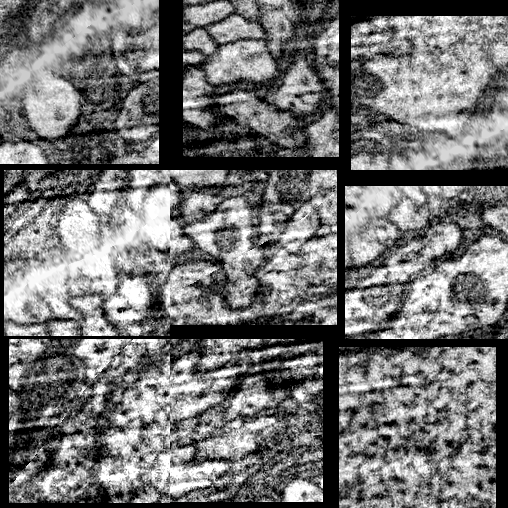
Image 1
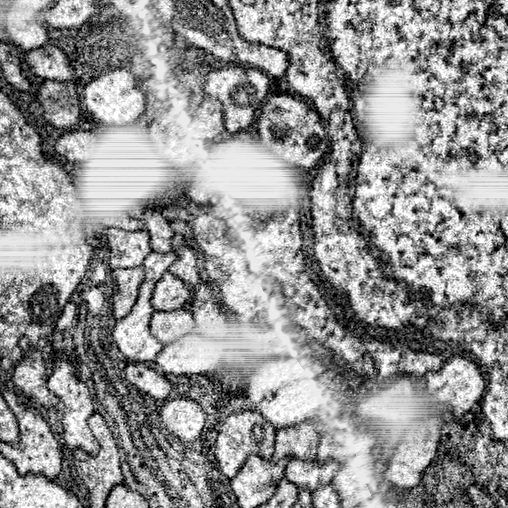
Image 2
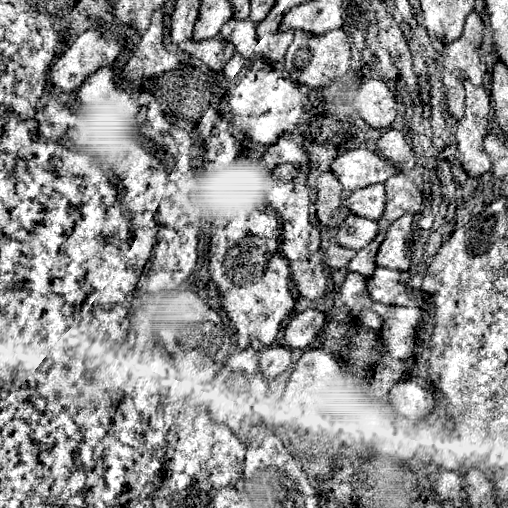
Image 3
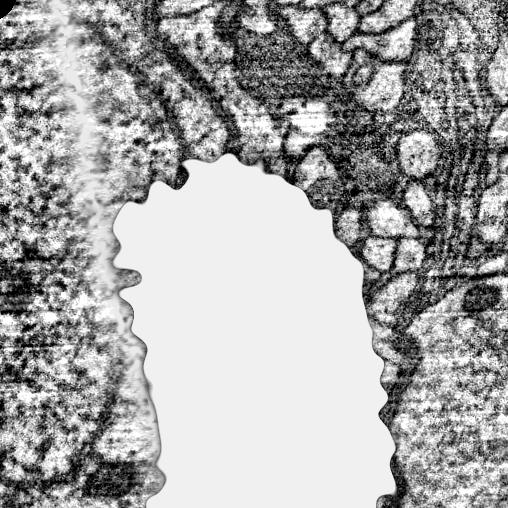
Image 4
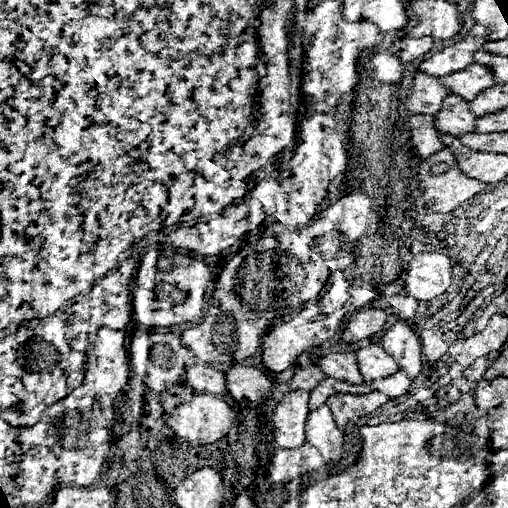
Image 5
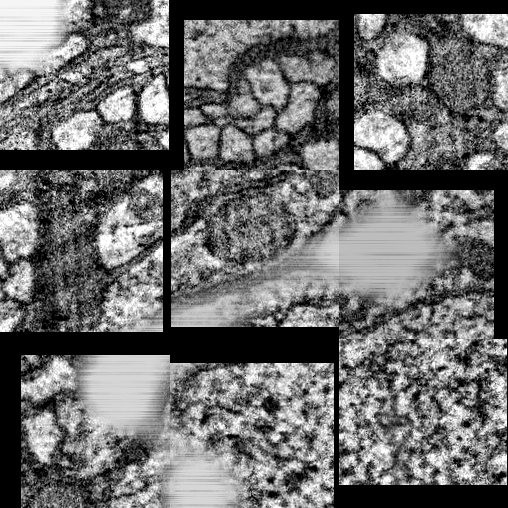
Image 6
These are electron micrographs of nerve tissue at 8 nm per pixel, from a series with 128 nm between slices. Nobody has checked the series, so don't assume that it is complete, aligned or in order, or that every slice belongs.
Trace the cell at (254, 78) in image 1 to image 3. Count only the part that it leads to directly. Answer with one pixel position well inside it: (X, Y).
(181, 21)

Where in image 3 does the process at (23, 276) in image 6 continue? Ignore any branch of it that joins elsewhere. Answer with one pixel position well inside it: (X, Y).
(271, 46)

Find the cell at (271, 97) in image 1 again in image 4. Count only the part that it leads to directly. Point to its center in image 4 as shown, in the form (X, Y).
(255, 16)

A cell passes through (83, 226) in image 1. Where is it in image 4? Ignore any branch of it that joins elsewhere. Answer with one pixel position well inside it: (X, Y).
(417, 156)

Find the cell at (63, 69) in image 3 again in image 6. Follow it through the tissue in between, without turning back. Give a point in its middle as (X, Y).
(43, 438)

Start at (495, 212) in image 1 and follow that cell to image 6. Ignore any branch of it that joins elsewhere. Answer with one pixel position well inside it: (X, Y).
(323, 158)

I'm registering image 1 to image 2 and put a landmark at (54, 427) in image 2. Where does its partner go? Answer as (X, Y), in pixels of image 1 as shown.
(196, 423)

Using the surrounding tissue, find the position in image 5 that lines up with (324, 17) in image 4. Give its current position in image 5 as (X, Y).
(430, 102)

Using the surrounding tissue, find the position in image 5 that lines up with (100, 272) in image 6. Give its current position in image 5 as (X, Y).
(368, 170)

